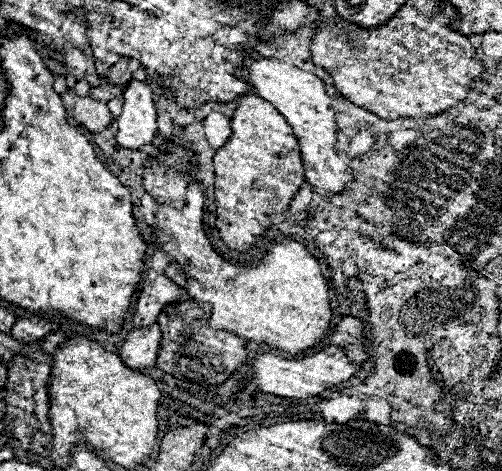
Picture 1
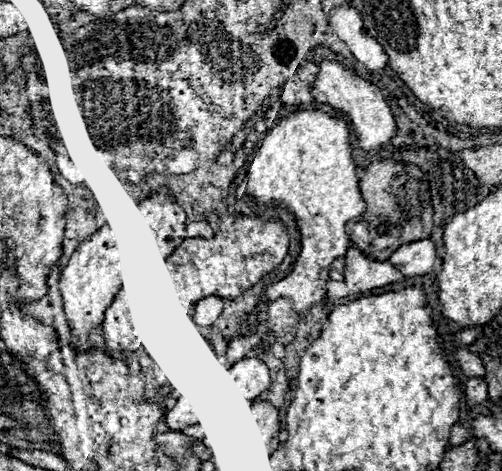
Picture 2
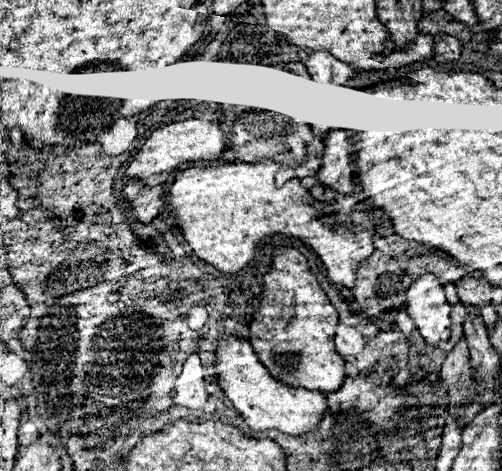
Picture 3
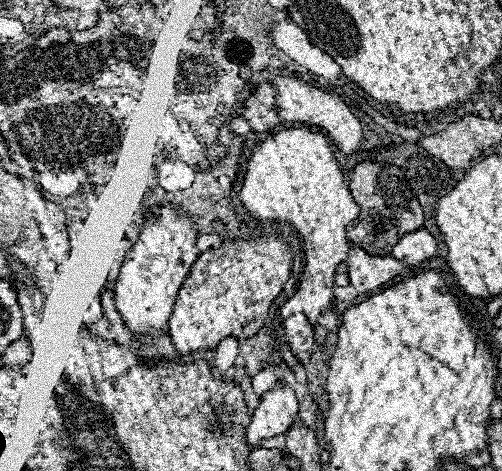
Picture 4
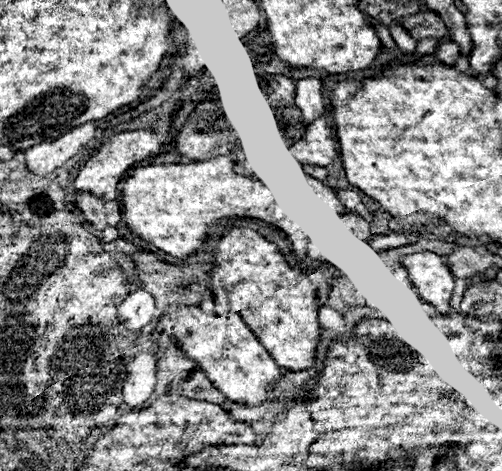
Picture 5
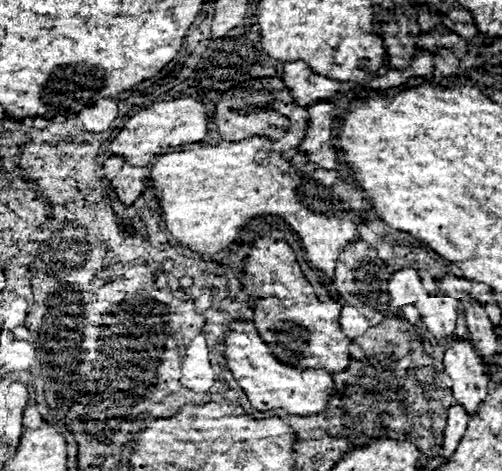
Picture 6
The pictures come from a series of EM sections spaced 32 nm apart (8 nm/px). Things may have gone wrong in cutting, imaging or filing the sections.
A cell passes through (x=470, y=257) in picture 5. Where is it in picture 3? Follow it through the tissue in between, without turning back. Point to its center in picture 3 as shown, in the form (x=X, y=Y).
(x=476, y=292)

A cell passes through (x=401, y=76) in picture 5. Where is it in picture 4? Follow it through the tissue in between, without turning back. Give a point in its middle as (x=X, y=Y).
(x=411, y=387)

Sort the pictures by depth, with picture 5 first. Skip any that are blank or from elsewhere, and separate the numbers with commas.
5, 4, 2, 1, 3, 6

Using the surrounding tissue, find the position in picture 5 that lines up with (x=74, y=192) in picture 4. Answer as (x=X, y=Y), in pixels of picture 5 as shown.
(x=154, y=378)

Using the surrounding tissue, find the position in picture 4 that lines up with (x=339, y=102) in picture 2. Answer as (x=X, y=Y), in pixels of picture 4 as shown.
(x=312, y=119)

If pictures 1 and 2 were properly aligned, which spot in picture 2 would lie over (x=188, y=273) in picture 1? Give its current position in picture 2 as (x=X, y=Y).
(x=332, y=261)

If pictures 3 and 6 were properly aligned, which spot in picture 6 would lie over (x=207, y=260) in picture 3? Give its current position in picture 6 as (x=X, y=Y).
(x=187, y=244)

